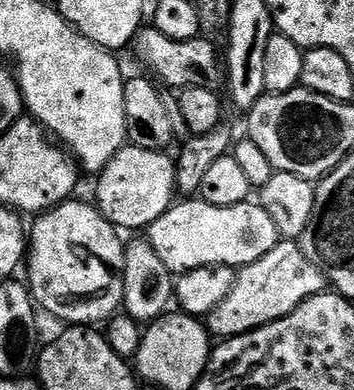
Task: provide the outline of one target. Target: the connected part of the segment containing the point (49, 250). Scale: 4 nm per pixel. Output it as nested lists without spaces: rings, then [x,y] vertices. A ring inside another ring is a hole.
[[[72,199],[34,218],[25,258],[26,284],[38,308],[71,327],[95,327],[120,312],[125,241],[94,204]]]

